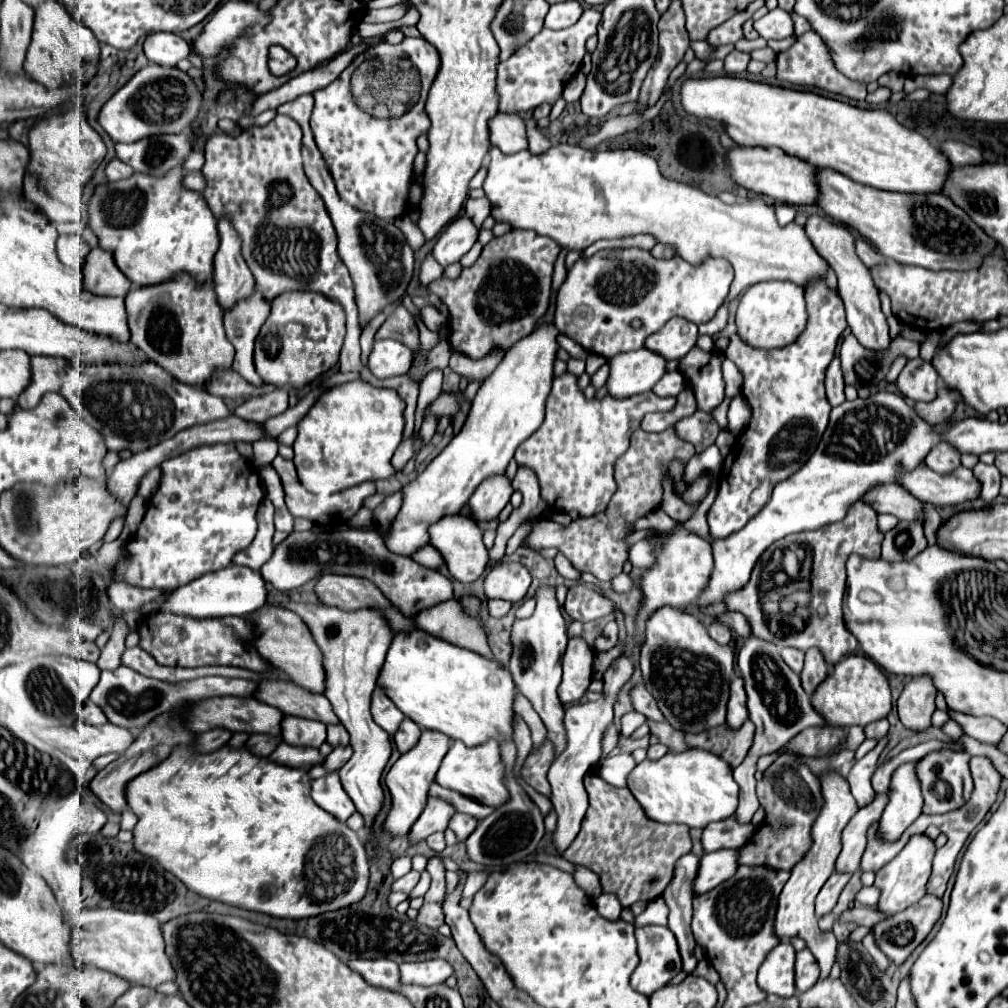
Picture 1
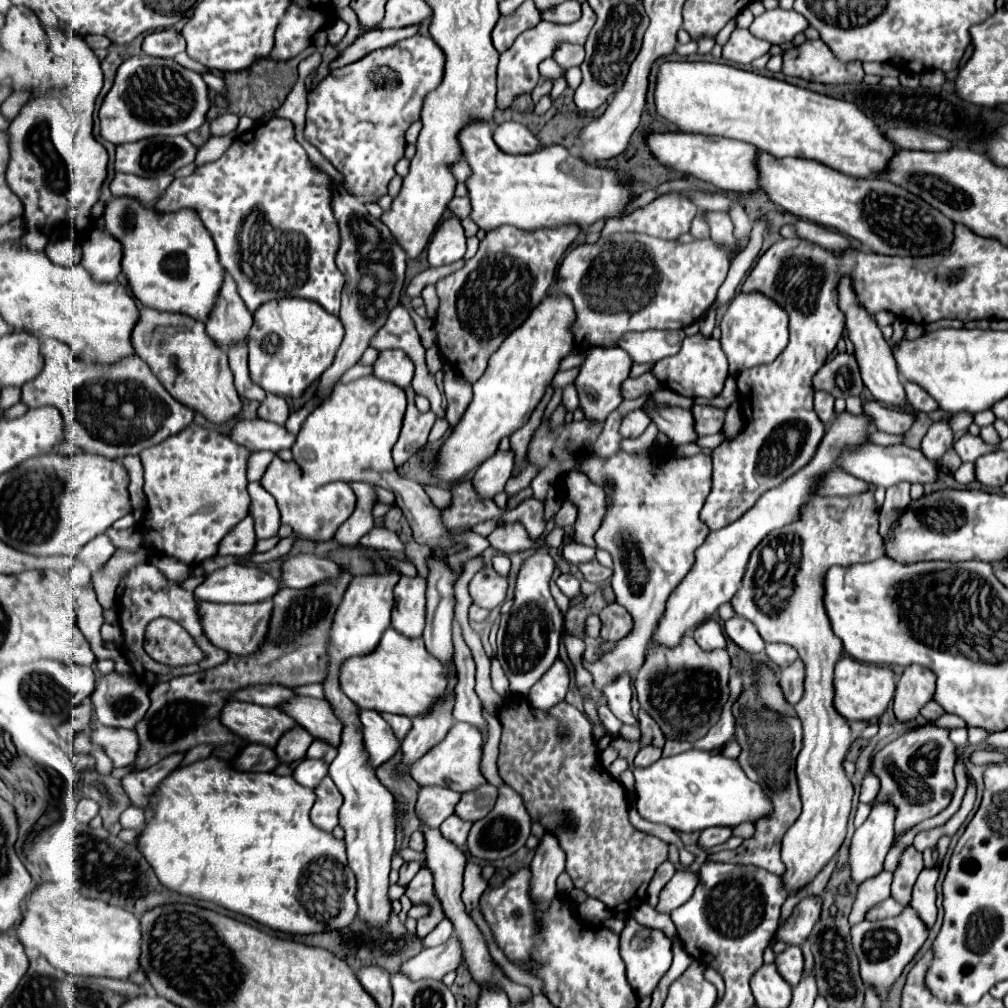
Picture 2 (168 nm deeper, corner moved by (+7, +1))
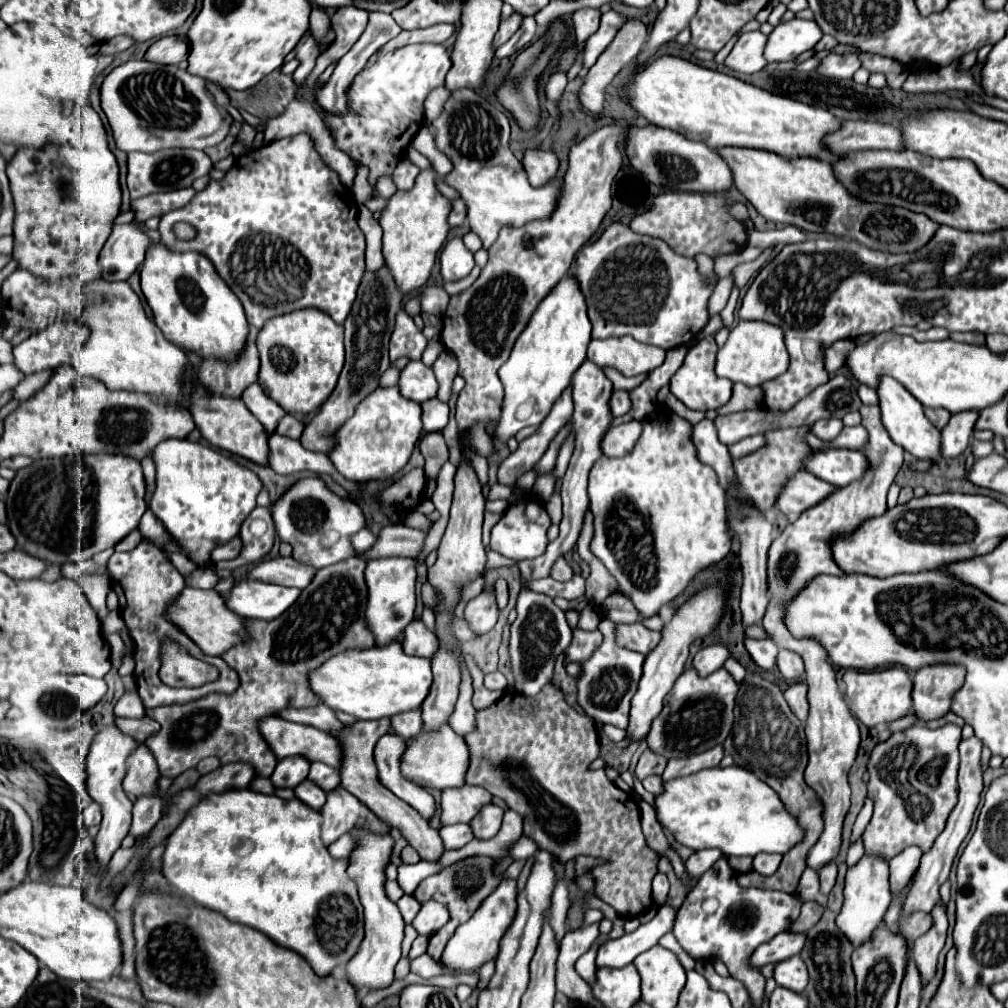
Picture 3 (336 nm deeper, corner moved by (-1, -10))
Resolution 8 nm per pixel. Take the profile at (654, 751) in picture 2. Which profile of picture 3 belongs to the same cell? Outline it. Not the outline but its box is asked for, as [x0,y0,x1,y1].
[642,775,664,797]

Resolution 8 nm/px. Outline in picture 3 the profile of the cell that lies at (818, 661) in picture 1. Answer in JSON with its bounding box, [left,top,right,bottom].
[784,683,808,723]

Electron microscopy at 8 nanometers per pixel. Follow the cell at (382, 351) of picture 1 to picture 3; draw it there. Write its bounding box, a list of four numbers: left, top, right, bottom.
[400,361,438,403]

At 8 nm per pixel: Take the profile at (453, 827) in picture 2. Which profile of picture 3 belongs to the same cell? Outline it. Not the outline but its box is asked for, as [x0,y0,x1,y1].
[440,823,474,849]

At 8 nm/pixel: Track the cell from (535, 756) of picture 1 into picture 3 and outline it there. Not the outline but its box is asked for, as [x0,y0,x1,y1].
[464,683,658,919]

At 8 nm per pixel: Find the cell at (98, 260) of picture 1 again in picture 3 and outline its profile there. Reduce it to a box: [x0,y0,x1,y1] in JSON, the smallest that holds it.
[100,221,150,281]

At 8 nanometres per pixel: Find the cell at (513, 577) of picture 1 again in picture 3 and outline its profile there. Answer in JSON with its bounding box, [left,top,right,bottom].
[464,591,498,635]

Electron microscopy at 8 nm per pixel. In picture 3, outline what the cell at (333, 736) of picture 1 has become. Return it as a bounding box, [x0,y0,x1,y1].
[308,763,340,791]

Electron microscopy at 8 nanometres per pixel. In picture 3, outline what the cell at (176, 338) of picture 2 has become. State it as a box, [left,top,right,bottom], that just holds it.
[190,385,270,467]

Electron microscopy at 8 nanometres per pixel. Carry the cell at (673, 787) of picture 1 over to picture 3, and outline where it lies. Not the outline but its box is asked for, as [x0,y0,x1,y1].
[656,765,804,857]

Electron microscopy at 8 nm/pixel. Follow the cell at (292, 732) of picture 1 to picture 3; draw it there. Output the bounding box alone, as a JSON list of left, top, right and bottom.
[270,757,310,789]

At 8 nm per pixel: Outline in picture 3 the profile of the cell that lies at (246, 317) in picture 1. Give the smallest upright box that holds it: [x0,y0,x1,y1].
[242,383,286,433]

